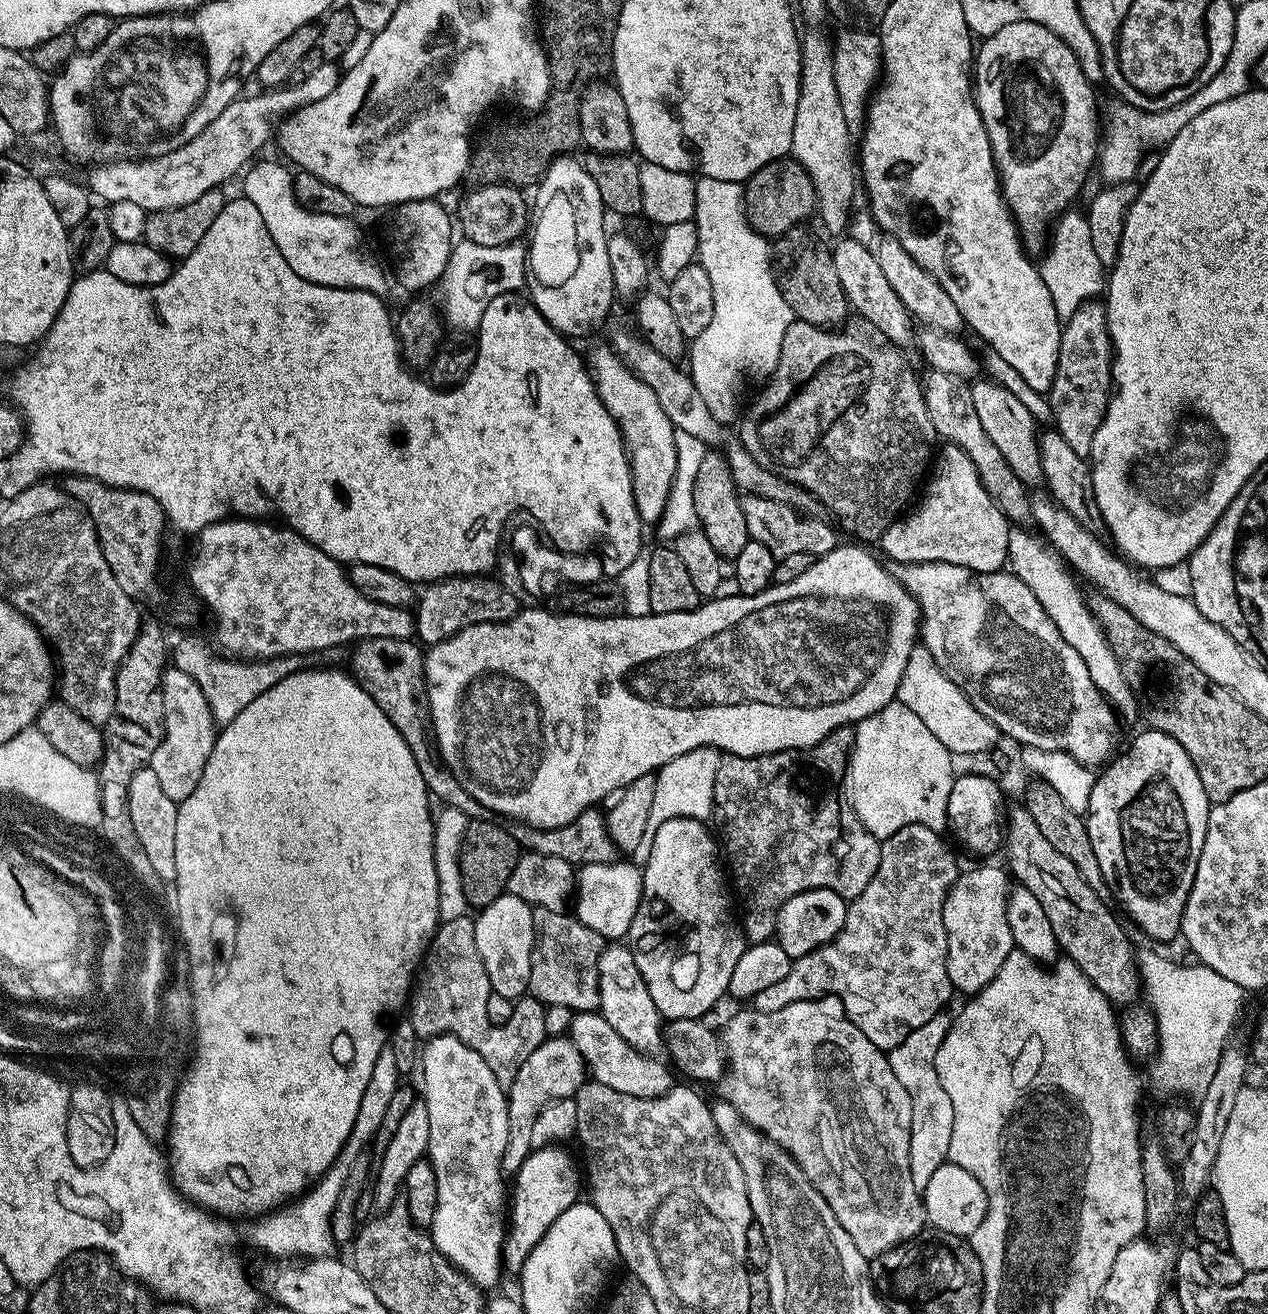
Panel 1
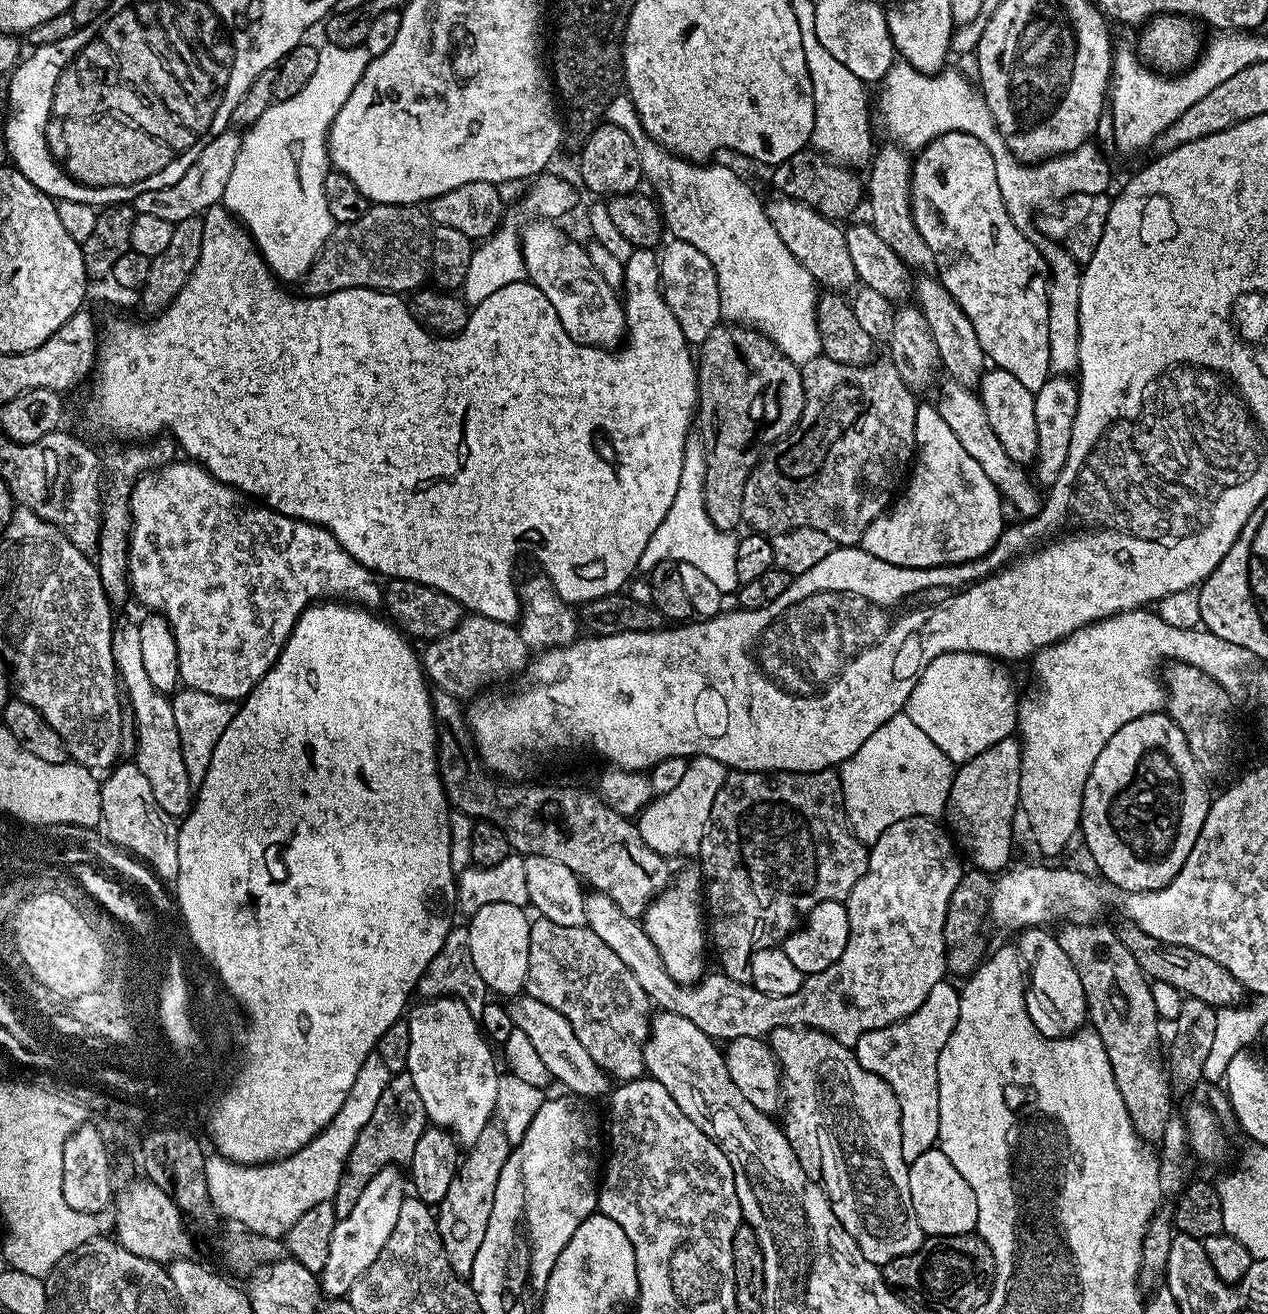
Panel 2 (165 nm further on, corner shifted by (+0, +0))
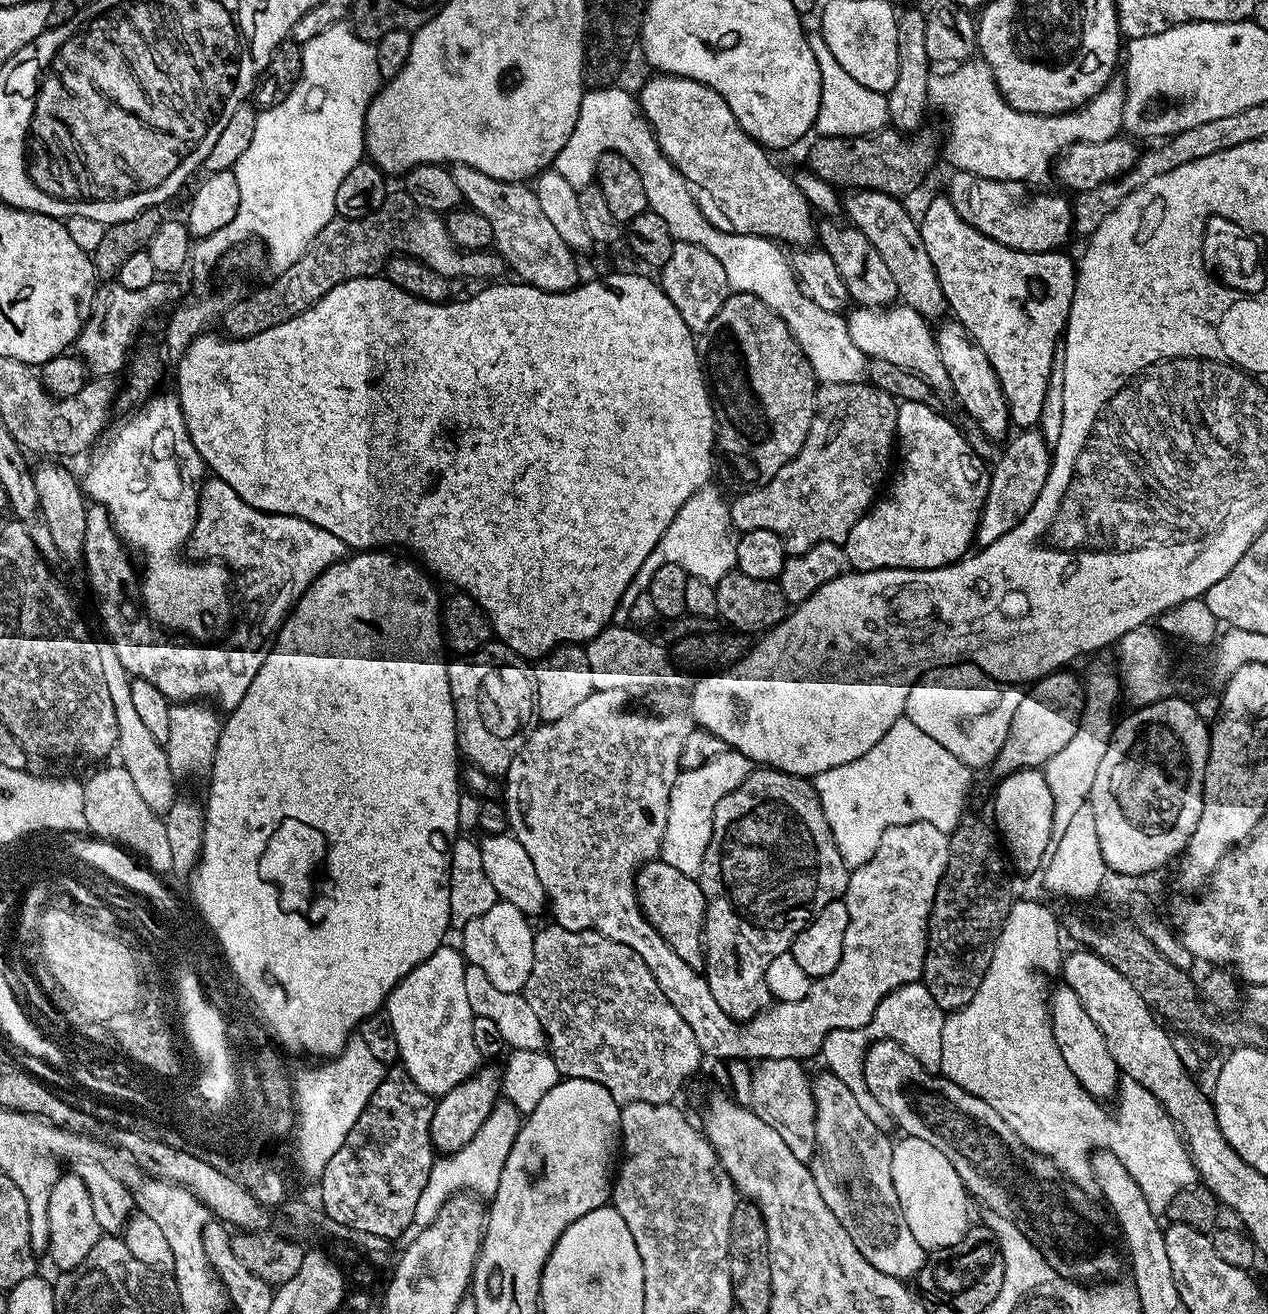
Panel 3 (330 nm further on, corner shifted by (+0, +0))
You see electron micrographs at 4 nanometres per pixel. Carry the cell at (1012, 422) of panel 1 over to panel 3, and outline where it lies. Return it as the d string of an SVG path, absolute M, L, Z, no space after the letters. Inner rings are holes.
M852 190L843 197L842 203L843 215L852 227L862 230L862 234L866 234L870 242L874 242L874 250L882 254L882 262L886 262L890 274L894 274L894 286L898 286L899 299L918 310L918 314L922 314L925 320L939 321L949 311L949 307L942 294L934 262L930 262L930 254L926 254L926 242L922 242L917 217L912 217L900 205L903 203L897 197L887 196L881 192Z

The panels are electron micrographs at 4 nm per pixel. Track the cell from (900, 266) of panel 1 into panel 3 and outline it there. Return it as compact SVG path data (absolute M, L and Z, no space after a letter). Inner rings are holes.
M916 8L901 11L898 22L898 79L886 95L888 97L888 123L901 134L911 134L925 123L924 115L930 112L928 87L934 74L934 65L926 54L926 15Z

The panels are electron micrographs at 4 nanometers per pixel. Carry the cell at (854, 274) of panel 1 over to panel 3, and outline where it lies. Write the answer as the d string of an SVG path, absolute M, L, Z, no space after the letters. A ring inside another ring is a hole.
M656 74L653 75L653 77L653 80L646 81L644 89L642 89L641 92L638 92L638 99L640 101L640 110L644 113L644 117L647 118L649 126L652 127L652 132L656 136L656 141L660 147L660 153L662 153L662 155L684 175L685 180L688 181L693 189L699 190L699 188L701 188L701 190L716 203L717 210L728 219L727 227L731 229L731 231L738 233L740 236L762 236L769 240L777 241L784 246L789 246L788 244L796 244L792 246L811 245L813 241L817 239L817 221L815 219L812 220L812 216L814 217L813 207L809 205L806 198L803 197L802 191L795 185L793 177L789 175L788 172L787 174L784 173L783 170L768 157L771 155L760 147L760 143L754 138L750 138L746 134L746 130L742 130L742 126L738 126L738 118L734 118L734 114L726 101L710 86L699 84L693 80L687 80L681 76Z

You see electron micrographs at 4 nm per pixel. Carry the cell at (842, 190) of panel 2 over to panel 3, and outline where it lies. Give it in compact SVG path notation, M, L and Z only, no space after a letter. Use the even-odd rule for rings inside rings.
M889 126L874 132L870 136L820 136L812 144L808 152L806 168L818 178L824 179L837 190L863 190L865 192L881 192L887 196L905 198L928 176L928 171L936 164L936 155L942 152L942 148L936 145L936 136L928 129L928 126L907 136Z

